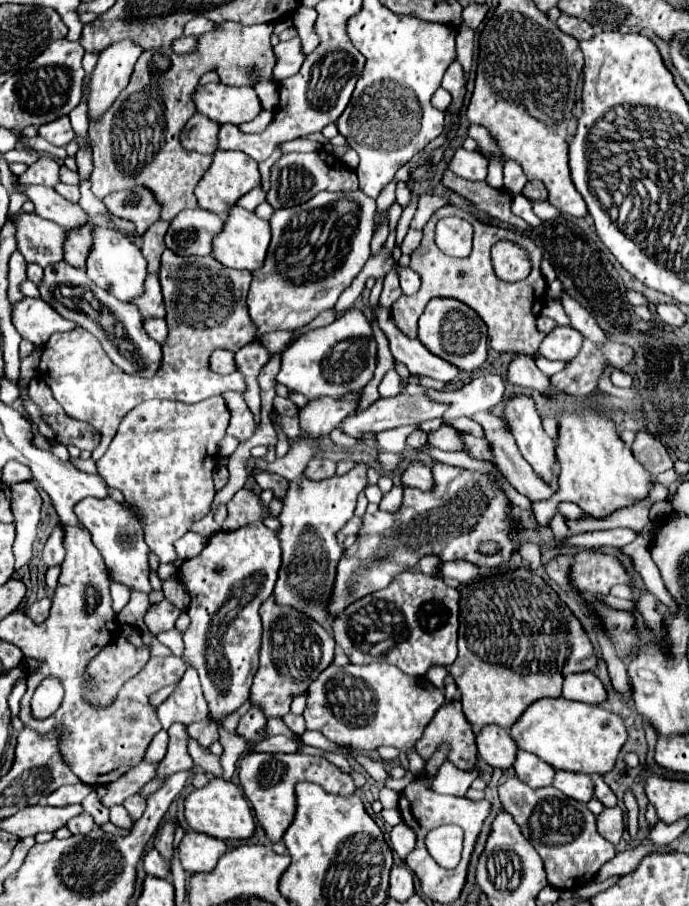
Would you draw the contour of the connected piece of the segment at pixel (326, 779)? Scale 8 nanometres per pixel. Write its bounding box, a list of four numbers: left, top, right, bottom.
[239,753,355,843]

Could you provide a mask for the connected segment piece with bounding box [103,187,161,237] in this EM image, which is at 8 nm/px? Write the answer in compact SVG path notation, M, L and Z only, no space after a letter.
M145 187L111 193L107 195L107 199L103 199L103 203L109 209L109 213L113 213L115 217L131 221L139 237L143 237L147 227L151 227L159 219L159 209L161 209L157 207L157 201L153 199L153 195L149 195Z

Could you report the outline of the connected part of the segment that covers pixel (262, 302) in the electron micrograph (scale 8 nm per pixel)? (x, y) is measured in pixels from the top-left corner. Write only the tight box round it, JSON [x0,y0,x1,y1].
[247,189,375,339]

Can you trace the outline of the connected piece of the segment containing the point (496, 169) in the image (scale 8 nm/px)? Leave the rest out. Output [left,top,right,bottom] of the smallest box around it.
[469,125,505,187]

